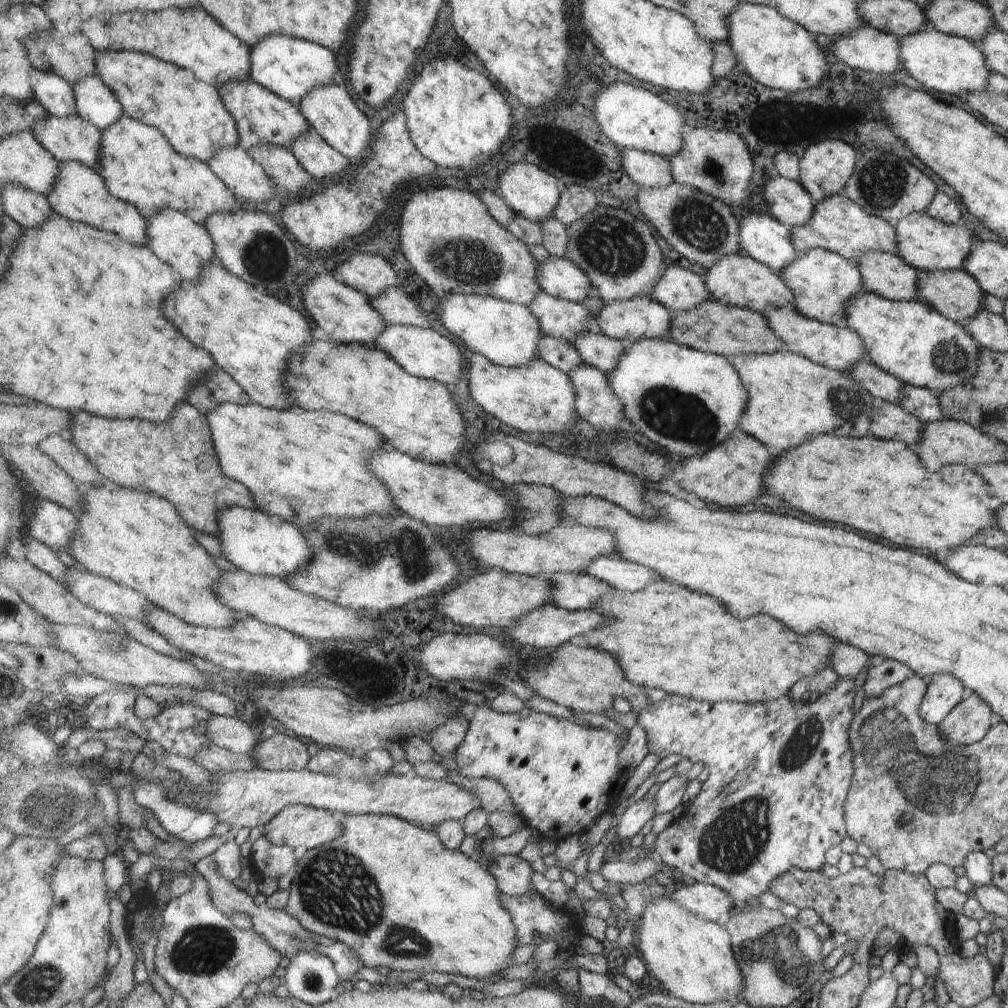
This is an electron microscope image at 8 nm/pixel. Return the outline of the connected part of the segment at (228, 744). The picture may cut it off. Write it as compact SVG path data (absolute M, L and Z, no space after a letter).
M213 715L207 721L205 734L208 735L211 742L242 755L253 755L255 745L261 738L261 736L256 736L253 734L253 730L251 730L247 723L242 722L237 717L225 715Z

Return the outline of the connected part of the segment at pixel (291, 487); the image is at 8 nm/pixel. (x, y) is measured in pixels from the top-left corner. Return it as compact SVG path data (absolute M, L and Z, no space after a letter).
M224 402L221 403L219 407L215 407L213 410L210 410L205 415L208 427L212 432L212 441L214 442L216 451L220 456L220 463L223 467L224 473L228 477L243 483L252 492L254 501L257 503L258 508L266 513L280 516L287 522L294 524L296 527L299 527L302 530L307 530L308 524L311 524L313 521L320 522L320 518L327 515L340 519L352 519L363 518L375 513L388 515L389 513L400 512L394 502L392 494L389 492L389 489L368 468L368 456L372 455L375 451L378 452L381 447L385 446L382 434L378 430L375 430L375 427L369 426L364 422L356 421L354 418L349 418L347 415L342 415L341 413L333 411L326 411L323 409L308 411L301 410L301 408L297 408L297 410L291 410L291 408L289 408L289 410L279 410L271 407L264 407L259 403L253 402L245 406Z

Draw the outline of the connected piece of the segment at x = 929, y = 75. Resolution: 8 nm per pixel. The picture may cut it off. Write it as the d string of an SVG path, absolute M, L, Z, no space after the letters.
M925 25L924 28L898 39L898 62L908 77L911 76L929 90L958 97L961 97L963 92L985 89L989 72L977 47L968 39L941 33L929 25Z

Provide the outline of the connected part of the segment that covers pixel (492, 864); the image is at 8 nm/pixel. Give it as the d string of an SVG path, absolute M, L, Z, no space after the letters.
M505 855L486 863L487 870L498 880L501 893L512 897L527 894L532 885L533 868L517 855Z

